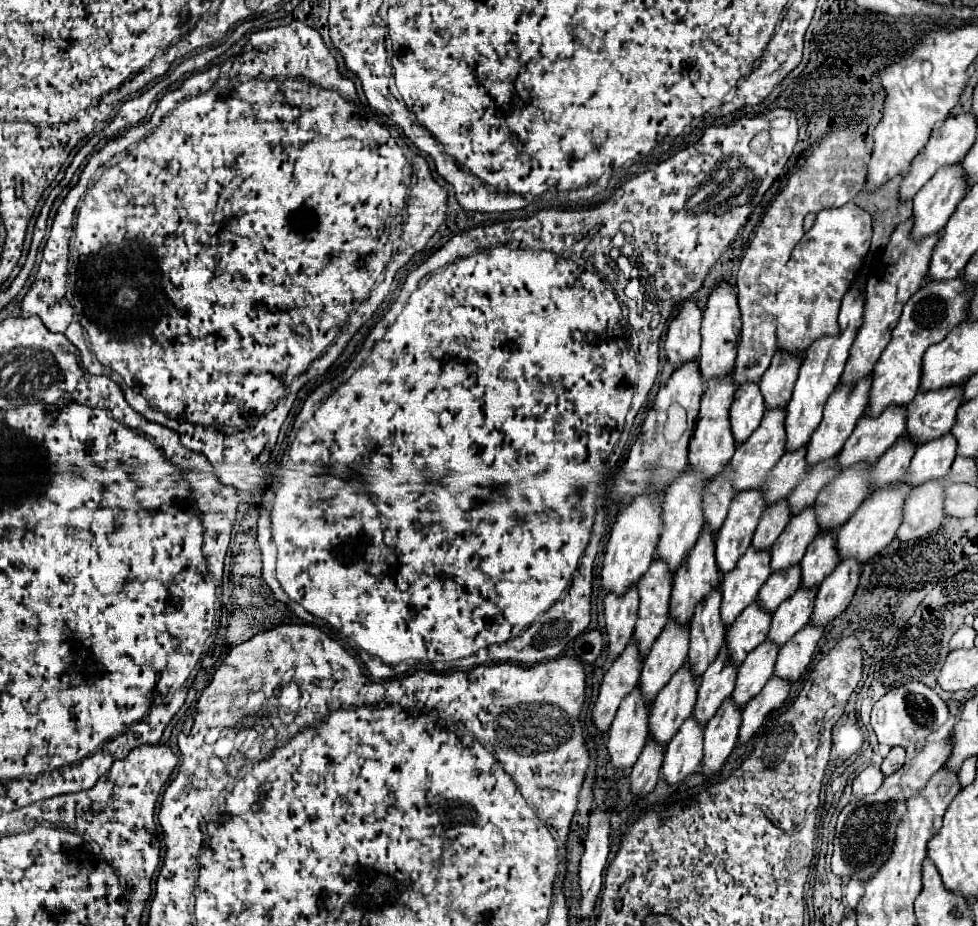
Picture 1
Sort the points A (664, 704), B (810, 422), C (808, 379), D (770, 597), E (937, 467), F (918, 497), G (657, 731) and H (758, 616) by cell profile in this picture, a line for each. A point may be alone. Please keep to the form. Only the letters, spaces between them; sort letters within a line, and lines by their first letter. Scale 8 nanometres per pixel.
A G
B C
D
E
F
H

